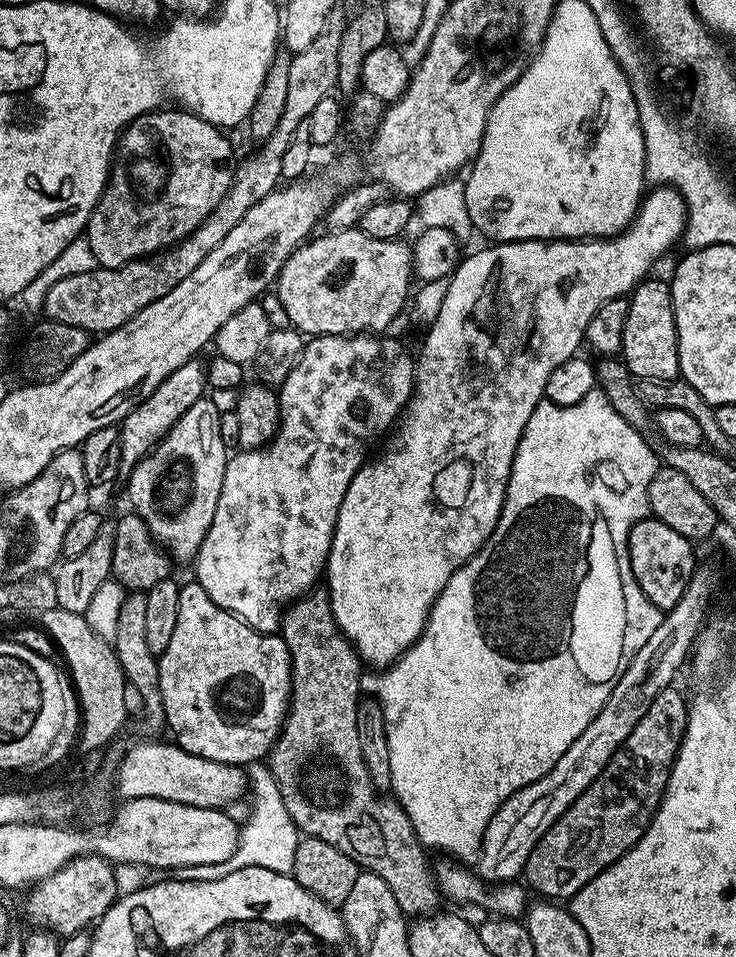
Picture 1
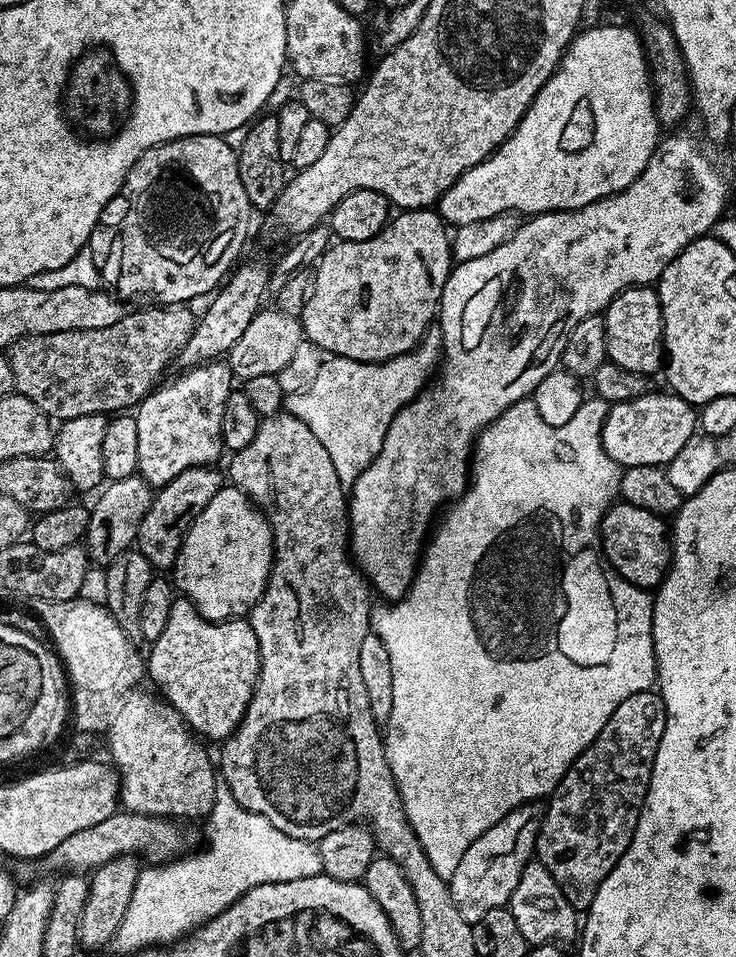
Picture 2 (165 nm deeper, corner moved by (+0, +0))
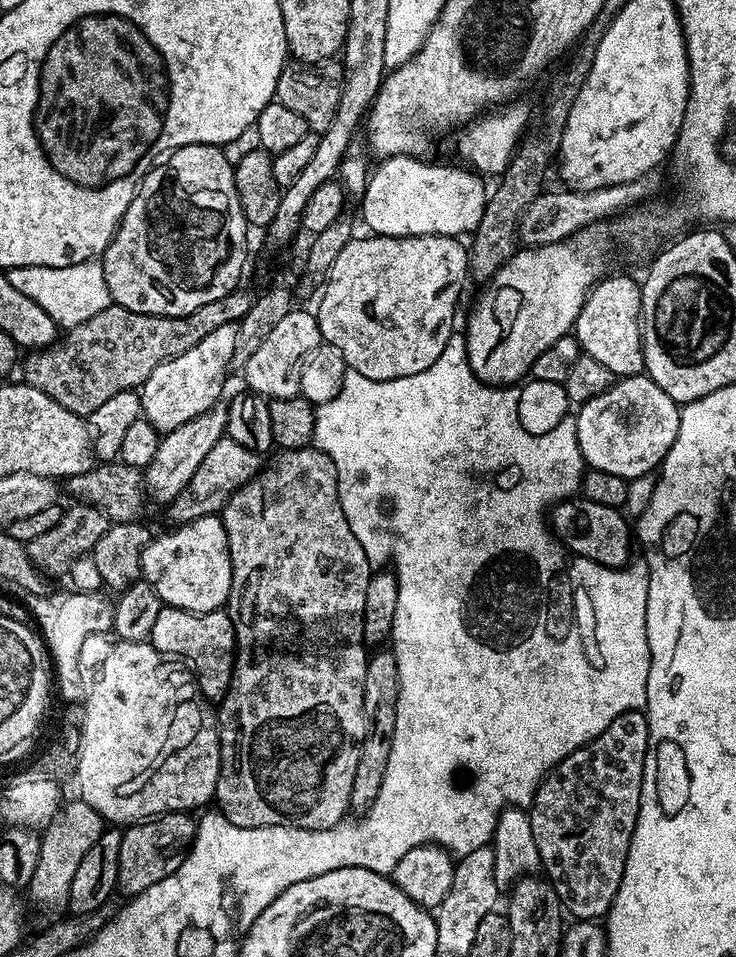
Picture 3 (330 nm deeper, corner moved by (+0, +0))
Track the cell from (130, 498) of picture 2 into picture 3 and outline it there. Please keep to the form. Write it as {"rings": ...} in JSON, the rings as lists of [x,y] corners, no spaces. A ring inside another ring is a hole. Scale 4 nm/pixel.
{"rings":[[[221,402],[210,410],[198,414],[198,418],[190,418],[190,422],[182,422],[182,426],[178,426],[174,431],[163,433],[158,450],[154,450],[154,458],[142,472],[147,499],[151,503],[153,500],[156,504],[167,506],[174,498],[178,498],[186,482],[194,478],[194,470],[198,470],[202,458],[210,454],[210,449],[218,441],[225,439],[227,427],[228,405]]]}

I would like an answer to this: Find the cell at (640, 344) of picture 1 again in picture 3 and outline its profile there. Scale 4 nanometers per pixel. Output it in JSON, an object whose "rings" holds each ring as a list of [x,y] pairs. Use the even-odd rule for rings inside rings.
{"rings":[[[605,275],[592,285],[574,325],[581,353],[602,362],[618,378],[644,372],[644,340],[640,337],[641,281],[628,276]]]}

